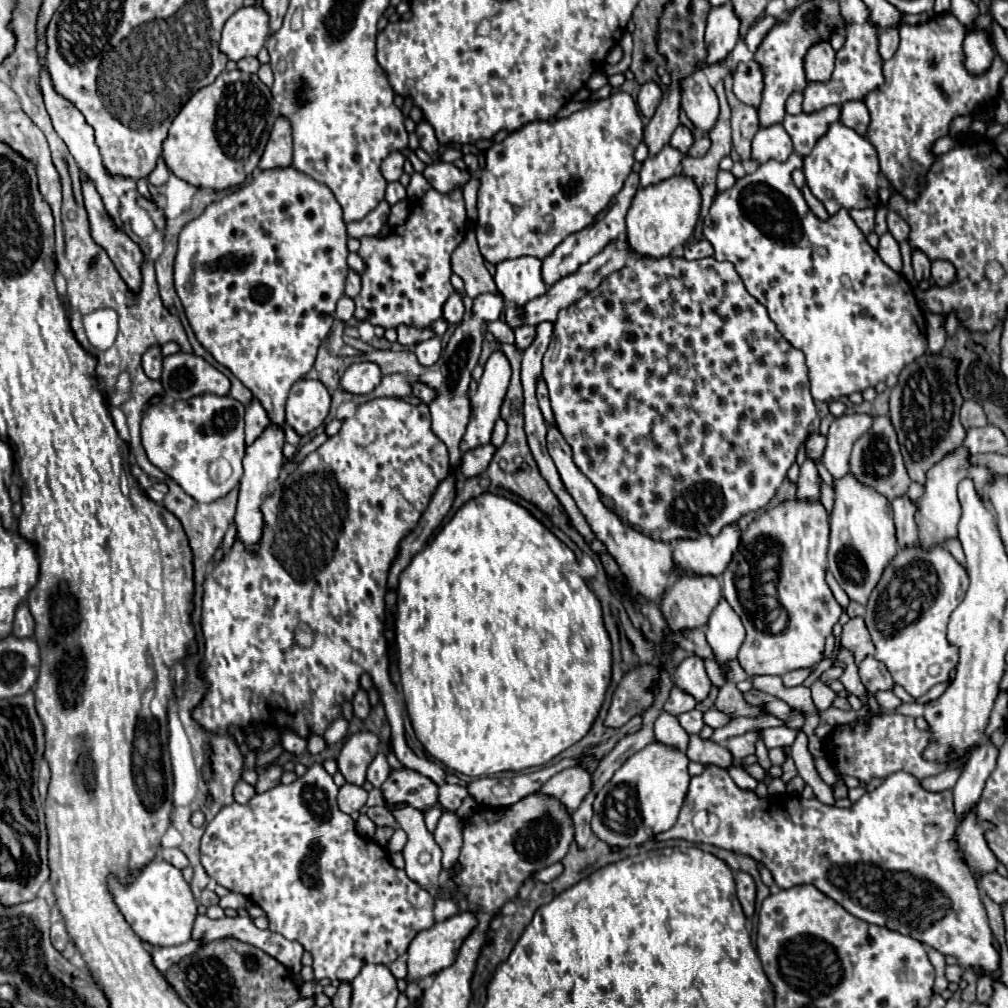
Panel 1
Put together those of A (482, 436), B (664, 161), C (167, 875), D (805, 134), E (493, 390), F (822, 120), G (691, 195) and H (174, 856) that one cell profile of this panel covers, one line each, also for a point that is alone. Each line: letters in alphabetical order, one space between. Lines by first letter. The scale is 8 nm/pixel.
A E
B
C
D F
G
H

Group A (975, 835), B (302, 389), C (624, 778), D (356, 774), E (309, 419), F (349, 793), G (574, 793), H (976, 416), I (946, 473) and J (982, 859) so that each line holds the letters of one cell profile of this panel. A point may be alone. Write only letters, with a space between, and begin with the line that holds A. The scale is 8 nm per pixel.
A J
B E
C
D
F
G
H
I

